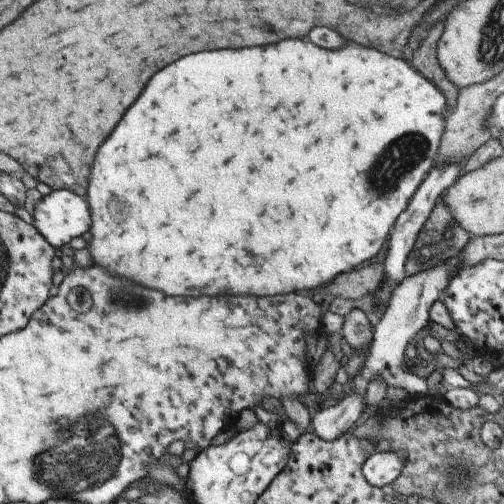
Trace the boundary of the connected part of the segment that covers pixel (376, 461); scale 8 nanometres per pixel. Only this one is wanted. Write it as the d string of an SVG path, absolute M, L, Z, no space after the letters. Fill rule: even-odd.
M379 449L364 462L362 472L370 486L382 487L392 484L400 476L403 466L398 451Z

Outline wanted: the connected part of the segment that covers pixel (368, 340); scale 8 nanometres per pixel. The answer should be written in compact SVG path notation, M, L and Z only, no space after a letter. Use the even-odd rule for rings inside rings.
M355 308L344 317L341 335L350 345L352 350L368 350L372 346L373 325L369 315L361 309Z

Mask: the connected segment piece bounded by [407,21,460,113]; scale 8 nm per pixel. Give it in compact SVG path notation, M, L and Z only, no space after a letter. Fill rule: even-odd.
M444 21L439 22L432 27L426 40L420 42L420 48L414 52L414 56L407 56L412 65L424 78L428 78L444 96L448 102L446 112L452 112L456 106L457 99L460 96L460 91L444 74L438 56L436 56L436 46L442 33L444 32Z

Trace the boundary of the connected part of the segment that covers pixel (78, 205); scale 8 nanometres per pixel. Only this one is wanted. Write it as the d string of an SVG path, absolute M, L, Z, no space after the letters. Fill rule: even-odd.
M53 190L36 202L33 217L34 228L59 251L68 249L72 238L78 238L90 230L90 208L85 197L71 190Z

